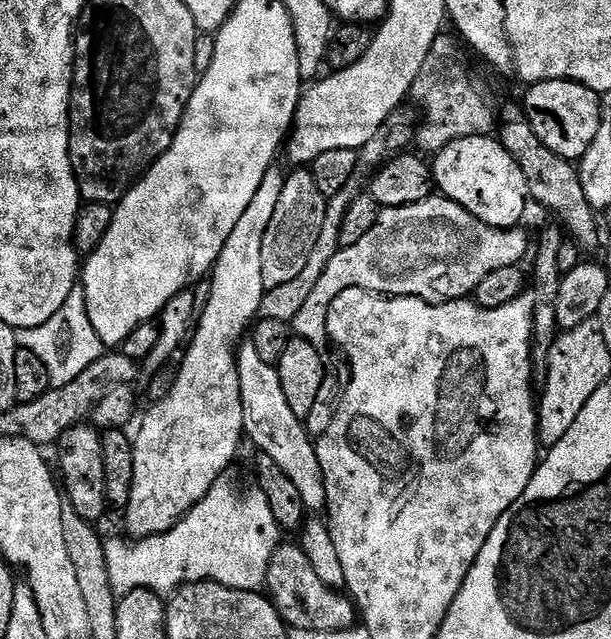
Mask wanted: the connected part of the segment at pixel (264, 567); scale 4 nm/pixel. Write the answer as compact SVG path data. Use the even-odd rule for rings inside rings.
M216 484L177 522L172 532L156 532L135 541L131 548L120 540L104 540L104 564L108 568L108 577L113 593L117 597L126 595L135 588L151 588L161 594L167 593L172 584L172 538L176 536L176 580L177 585L186 584L221 584L227 588L247 588L256 590L268 579L268 563L272 553L282 543L282 533L278 522L270 511L270 502L266 502L263 492L248 488L235 488L232 484Z

